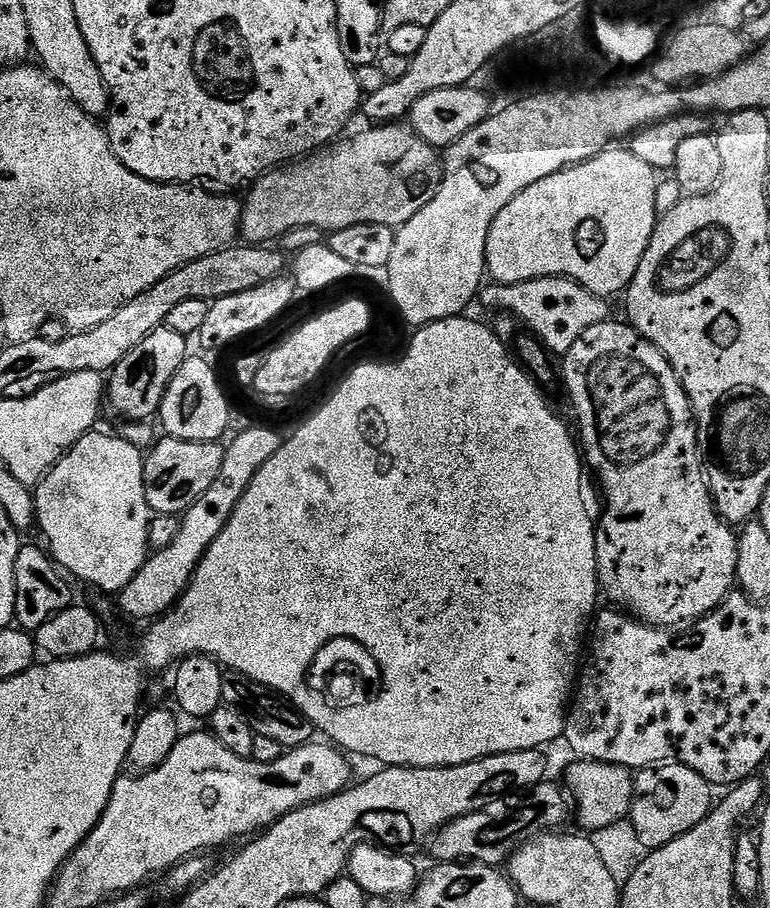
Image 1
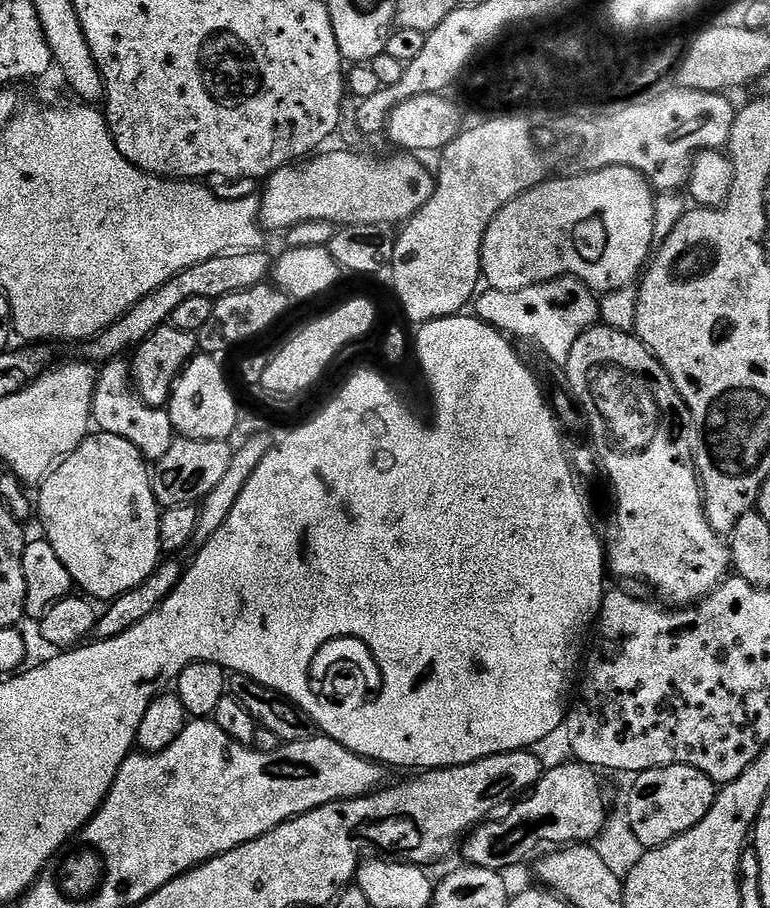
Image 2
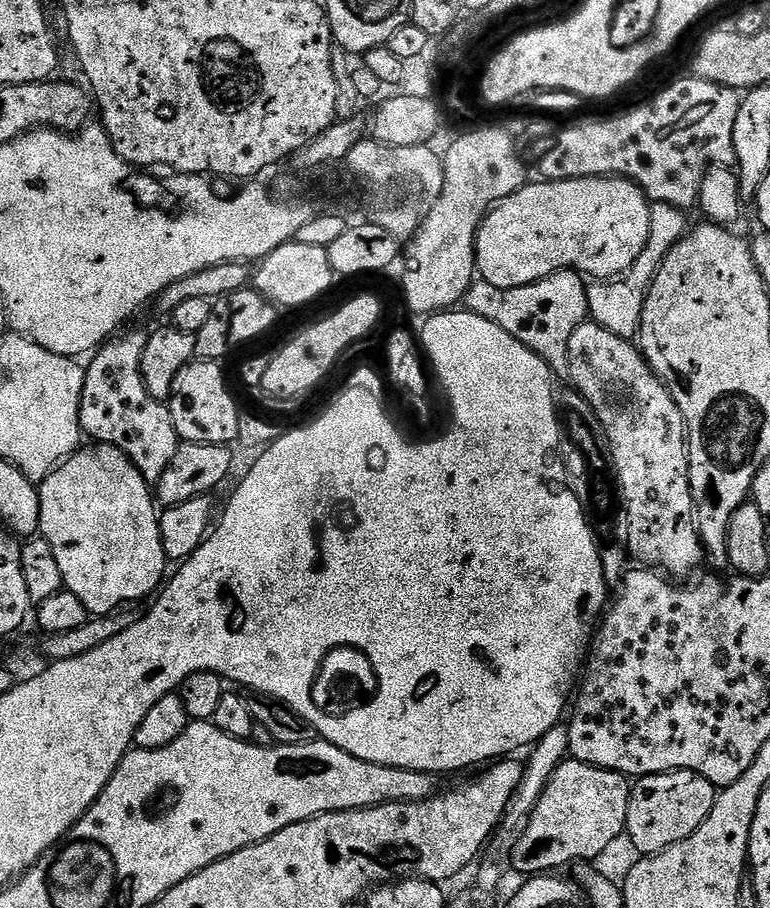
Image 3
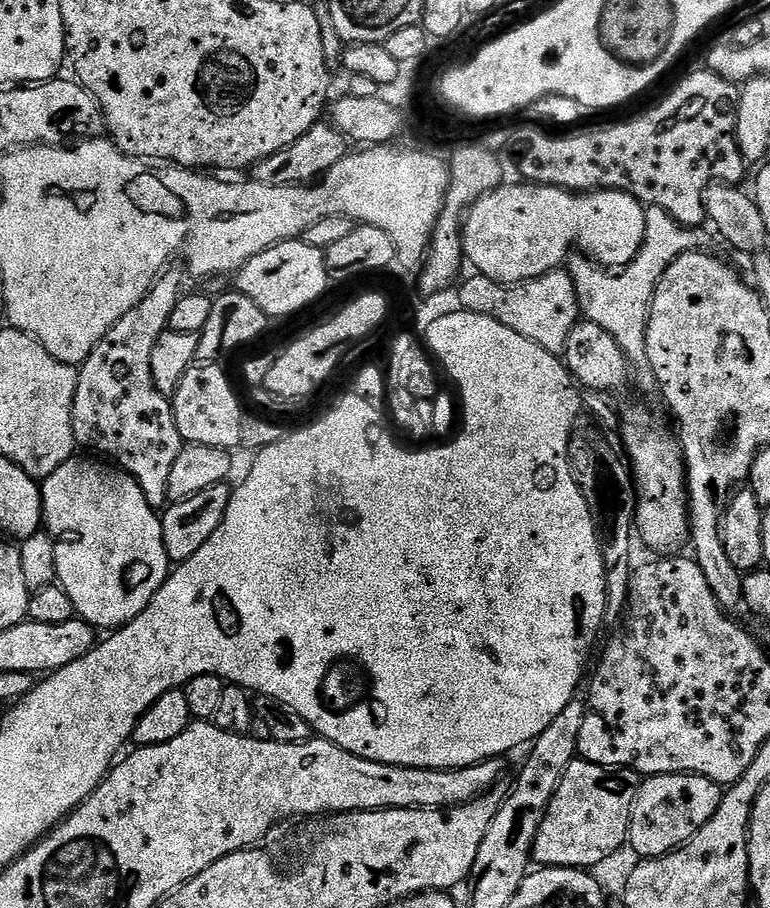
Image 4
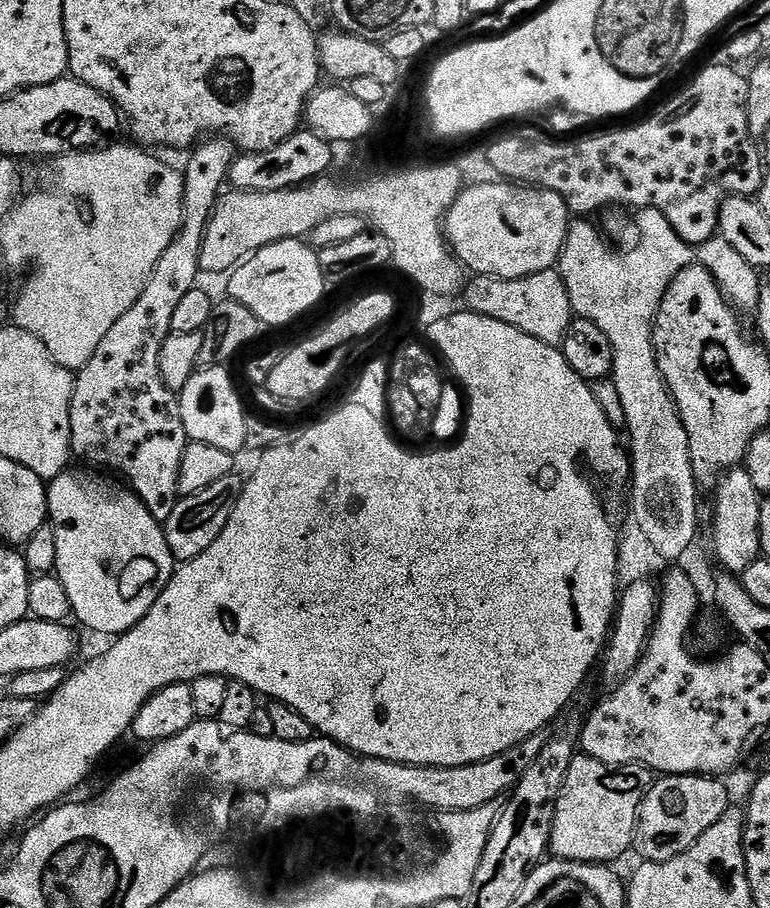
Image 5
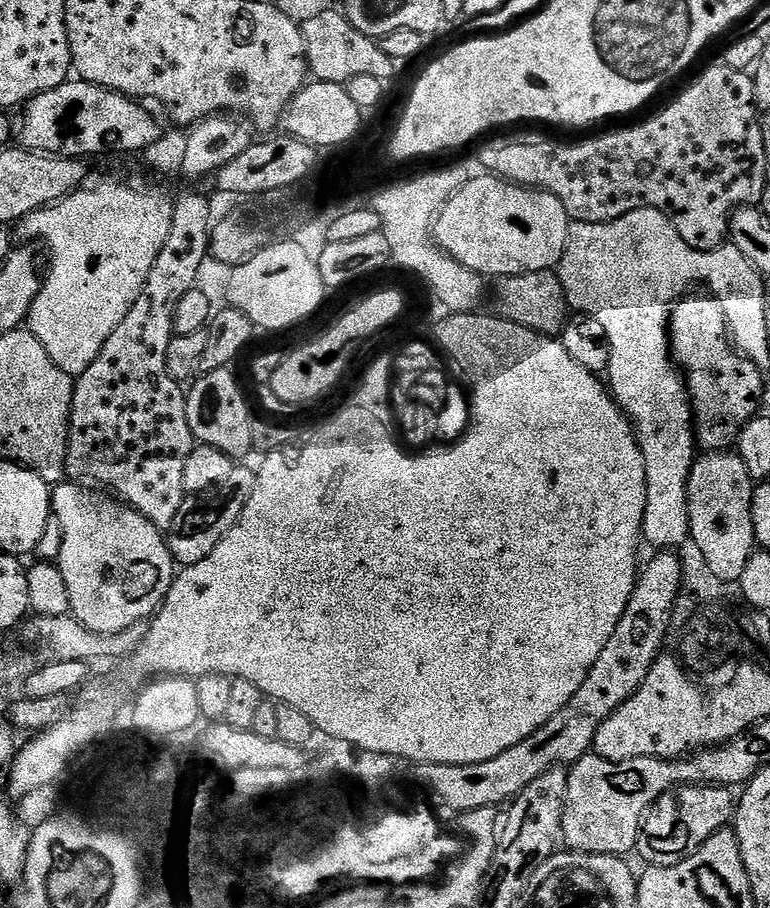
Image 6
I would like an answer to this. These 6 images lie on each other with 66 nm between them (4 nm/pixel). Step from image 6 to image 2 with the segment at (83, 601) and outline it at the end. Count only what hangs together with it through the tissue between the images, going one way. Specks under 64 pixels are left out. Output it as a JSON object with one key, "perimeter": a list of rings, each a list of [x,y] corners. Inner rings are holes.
{"perimeter":[[[105,432],[85,436],[81,444],[40,481],[38,491],[43,535],[54,548],[58,562],[68,571],[73,585],[81,588],[79,591],[85,597],[111,602],[135,590],[160,567],[158,526],[162,508],[156,503],[149,465],[125,440]]]}

